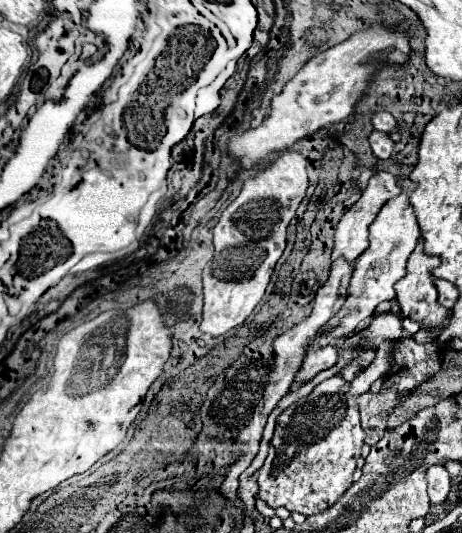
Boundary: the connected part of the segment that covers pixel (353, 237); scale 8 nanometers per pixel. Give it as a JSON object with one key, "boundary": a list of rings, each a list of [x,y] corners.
{"boundary":[[[386,171],[374,173],[374,177],[369,180],[366,189],[362,191],[362,197],[344,213],[344,217],[336,225],[334,245],[332,245],[332,261],[340,259],[340,257],[346,261],[356,261],[356,257],[360,257],[368,249],[368,227],[370,227],[370,223],[380,213],[382,205],[386,205],[386,201],[398,197],[400,191],[402,191],[402,187],[398,185],[398,179],[392,173],[386,173]]]}

